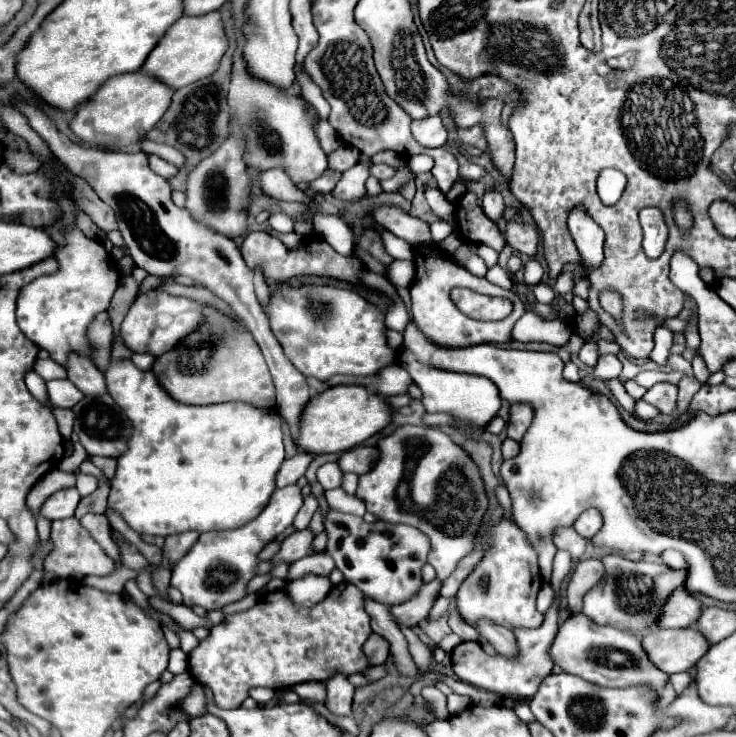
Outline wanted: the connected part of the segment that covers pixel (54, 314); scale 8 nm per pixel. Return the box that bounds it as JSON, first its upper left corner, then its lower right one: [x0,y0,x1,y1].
[16,226,120,364]

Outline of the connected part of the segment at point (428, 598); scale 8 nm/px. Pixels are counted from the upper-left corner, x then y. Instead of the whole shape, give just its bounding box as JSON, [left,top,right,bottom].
[390,580,442,628]

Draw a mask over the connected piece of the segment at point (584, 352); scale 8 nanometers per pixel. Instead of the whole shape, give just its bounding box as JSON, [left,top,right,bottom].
[580,342,598,366]

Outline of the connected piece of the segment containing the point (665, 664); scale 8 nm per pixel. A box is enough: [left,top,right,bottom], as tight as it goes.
[640,628,708,674]

